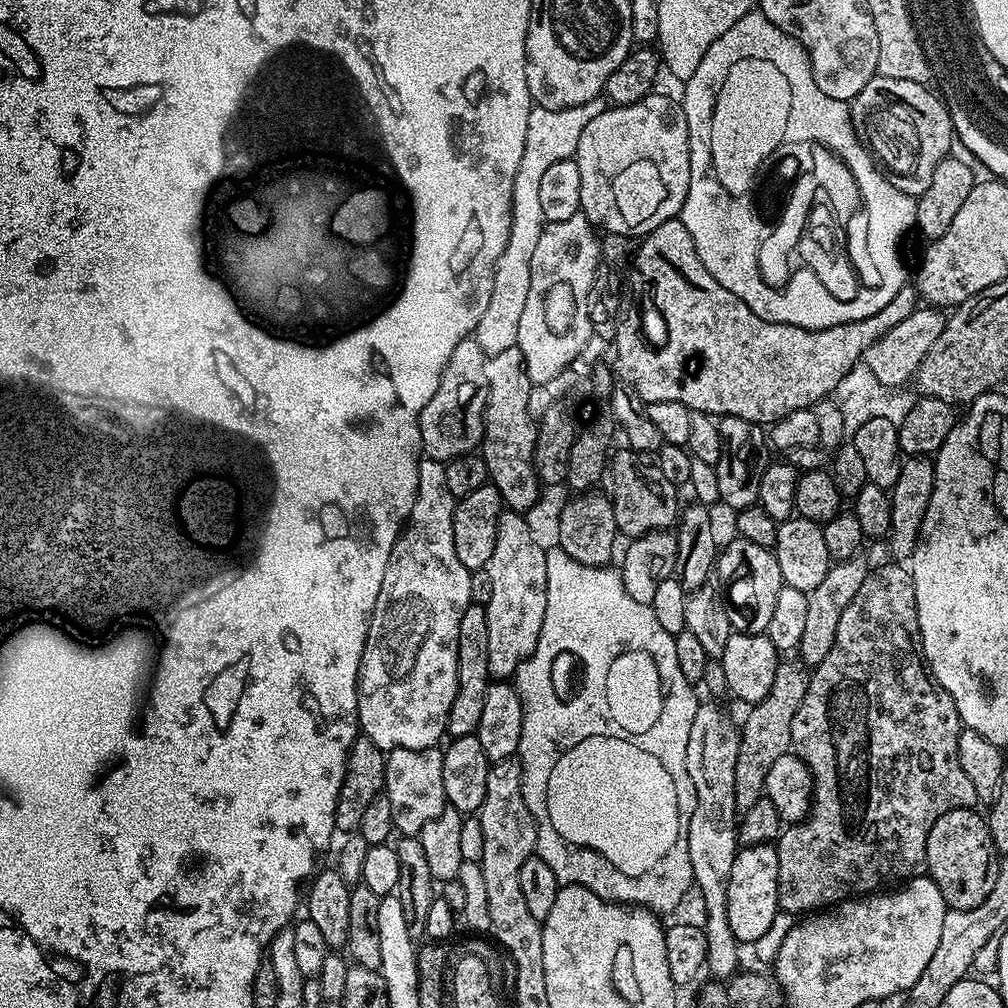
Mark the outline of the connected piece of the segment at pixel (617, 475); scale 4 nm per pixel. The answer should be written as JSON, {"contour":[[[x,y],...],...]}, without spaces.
{"contour":[[[621,447],[620,453],[610,460],[612,492],[610,499],[614,506],[614,522],[621,537],[635,538],[648,532],[663,532],[677,523],[678,507],[676,494],[678,488],[672,485],[655,463],[647,464],[645,457],[631,448]]]}

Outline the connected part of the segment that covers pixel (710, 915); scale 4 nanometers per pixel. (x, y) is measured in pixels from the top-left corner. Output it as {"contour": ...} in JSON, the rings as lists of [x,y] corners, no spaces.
{"contour":[[[697,703],[694,722],[690,726],[690,742],[686,742],[686,774],[690,774],[690,782],[694,786],[696,805],[694,814],[690,814],[690,830],[688,831],[688,849],[690,850],[690,870],[695,891],[700,891],[704,899],[704,920],[702,927],[708,943],[707,971],[717,981],[724,982],[735,976],[740,964],[741,945],[730,930],[728,917],[728,887],[730,886],[730,869],[734,866],[734,858],[738,851],[736,825],[738,813],[734,802],[734,766],[738,763],[738,746],[740,730],[737,721],[732,721],[716,704]]]}

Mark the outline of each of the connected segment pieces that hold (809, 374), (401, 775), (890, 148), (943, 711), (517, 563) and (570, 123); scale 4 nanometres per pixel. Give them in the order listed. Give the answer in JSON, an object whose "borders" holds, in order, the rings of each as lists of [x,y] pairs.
{"borders":[[[[679,218],[662,222],[662,226],[639,241],[634,268],[644,279],[644,289],[640,292],[641,333],[628,332],[625,336],[623,333],[615,345],[615,371],[619,379],[630,382],[647,405],[682,402],[682,406],[692,413],[702,412],[713,418],[746,418],[746,422],[761,426],[771,426],[786,418],[786,414],[794,414],[794,410],[812,408],[831,397],[842,378],[846,378],[852,368],[863,361],[866,350],[870,350],[882,334],[894,330],[898,322],[910,318],[910,314],[914,314],[914,310],[922,304],[922,297],[915,287],[905,286],[881,309],[847,324],[809,330],[763,320],[707,272],[696,253],[694,238]]],[[[439,747],[426,750],[395,748],[387,753],[384,792],[393,814],[393,829],[400,836],[419,836],[422,826],[426,826],[430,818],[438,818],[446,807],[442,786],[443,757],[444,753]]],[[[875,75],[866,86],[862,86],[862,94],[858,94],[850,102],[852,125],[862,137],[865,145],[870,149],[873,157],[878,161],[888,181],[894,187],[902,180],[914,180],[920,168],[920,156],[924,152],[924,142],[920,140],[918,124],[906,102],[898,96],[894,98],[892,92],[892,78]]],[[[887,563],[881,568],[873,567],[869,571],[862,586],[858,586],[858,594],[854,594],[850,606],[846,606],[842,619],[838,622],[838,634],[834,637],[834,646],[830,646],[830,654],[826,654],[826,658],[822,658],[822,662],[811,669],[806,698],[802,698],[802,706],[798,714],[794,714],[794,722],[790,725],[791,751],[810,770],[813,799],[808,815],[796,824],[788,824],[781,831],[780,839],[775,841],[778,854],[778,902],[783,911],[793,914],[799,912],[812,914],[817,910],[827,910],[844,900],[863,898],[885,886],[907,882],[916,876],[925,875],[928,871],[926,838],[930,838],[930,830],[934,822],[938,822],[938,818],[942,818],[942,814],[950,810],[975,809],[978,804],[974,786],[970,783],[970,778],[966,778],[966,770],[962,770],[962,762],[958,762],[958,738],[962,725],[958,710],[954,706],[954,698],[946,694],[943,686],[929,672],[924,659],[924,649],[920,647],[914,578],[903,563]]],[[[511,510],[501,511],[498,518],[498,534],[494,538],[494,554],[486,571],[492,584],[490,602],[486,605],[486,631],[490,638],[489,677],[508,680],[515,677],[518,666],[538,646],[538,634],[542,630],[542,618],[546,614],[546,551],[533,541],[525,517]]],[[[597,98],[582,106],[570,106],[562,110],[546,110],[535,106],[530,110],[530,122],[526,122],[526,146],[522,150],[518,174],[514,178],[512,217],[506,250],[502,250],[502,258],[498,258],[496,263],[492,297],[482,312],[482,318],[478,318],[474,333],[475,342],[484,351],[485,357],[502,354],[502,350],[510,350],[510,346],[518,342],[518,322],[522,319],[526,298],[530,294],[530,262],[538,246],[538,238],[542,238],[546,227],[542,202],[538,199],[538,193],[542,190],[542,177],[548,167],[554,166],[554,162],[575,157],[582,130],[586,130],[587,124],[598,118],[598,114],[602,114],[609,106],[607,99]]]]}

